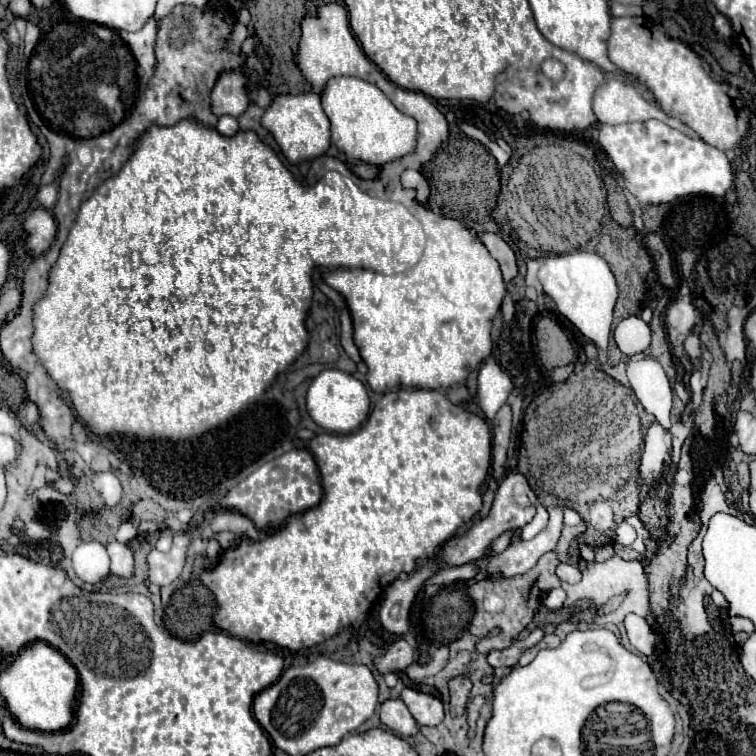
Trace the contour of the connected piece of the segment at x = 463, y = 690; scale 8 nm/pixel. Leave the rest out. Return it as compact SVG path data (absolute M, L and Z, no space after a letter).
M463 675L453 677L449 681L449 689L451 689L451 703L449 703L451 715L455 715L455 717L463 715L467 699L469 699L469 691L471 691L471 681Z

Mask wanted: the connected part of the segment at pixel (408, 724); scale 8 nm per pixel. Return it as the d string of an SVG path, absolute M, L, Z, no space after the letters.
M387 699L381 703L381 723L387 725L389 729L397 731L403 737L415 735L417 733L417 723L411 717L409 709L405 707L405 703L401 703L401 699Z

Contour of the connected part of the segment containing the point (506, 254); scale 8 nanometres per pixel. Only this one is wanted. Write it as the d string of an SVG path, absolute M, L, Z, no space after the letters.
M483 233L481 241L489 249L489 253L499 261L501 271L503 271L503 281L505 285L509 285L517 277L517 261L515 261L513 249L497 233Z

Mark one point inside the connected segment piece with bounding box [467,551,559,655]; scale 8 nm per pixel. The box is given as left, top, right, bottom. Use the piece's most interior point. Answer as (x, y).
(523, 595)

